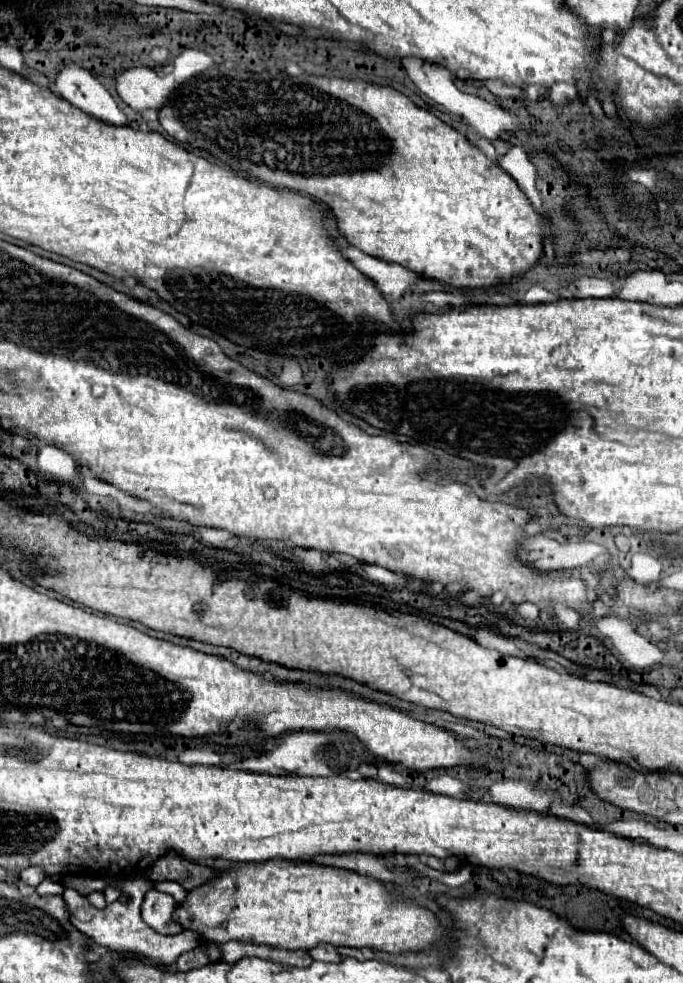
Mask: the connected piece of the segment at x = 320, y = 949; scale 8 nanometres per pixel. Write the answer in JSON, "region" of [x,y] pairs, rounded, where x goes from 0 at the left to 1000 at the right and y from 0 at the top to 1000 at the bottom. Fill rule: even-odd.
{"region":[[[470,960],[461,962],[458,966],[452,966],[458,977],[470,977],[470,979],[499,979],[499,970],[493,968],[493,964],[488,960]]]}

